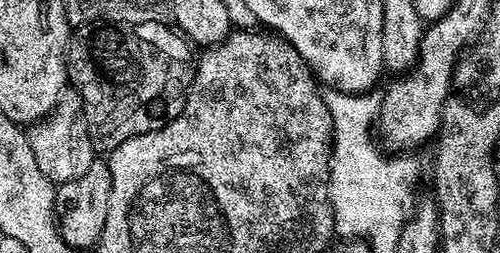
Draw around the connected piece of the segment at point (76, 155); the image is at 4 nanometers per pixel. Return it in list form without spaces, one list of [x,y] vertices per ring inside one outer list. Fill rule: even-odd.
[[[74,89],[63,92],[51,114],[30,128],[29,138],[33,157],[41,173],[45,173],[45,177],[49,177],[56,185],[81,177],[81,173],[85,173],[85,169],[96,162],[97,152],[91,133],[87,130],[87,118],[83,115],[83,98]]]

